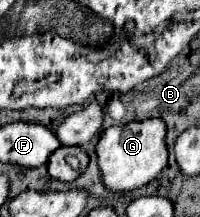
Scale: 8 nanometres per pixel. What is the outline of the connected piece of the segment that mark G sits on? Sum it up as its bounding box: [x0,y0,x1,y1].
[96,118,168,192]

